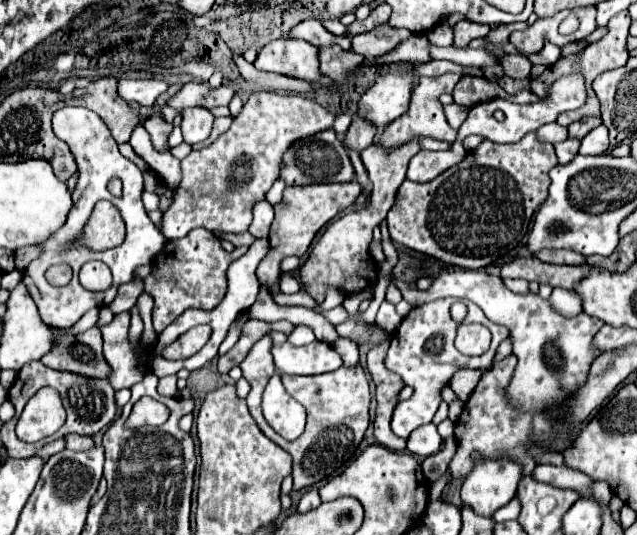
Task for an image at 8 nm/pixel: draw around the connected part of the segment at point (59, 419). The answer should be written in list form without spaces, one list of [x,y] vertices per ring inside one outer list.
[[[42,387],[24,407],[16,425],[16,435],[22,441],[36,443],[54,435],[62,427],[64,419],[66,411],[62,407],[58,391],[54,391],[52,387]]]

